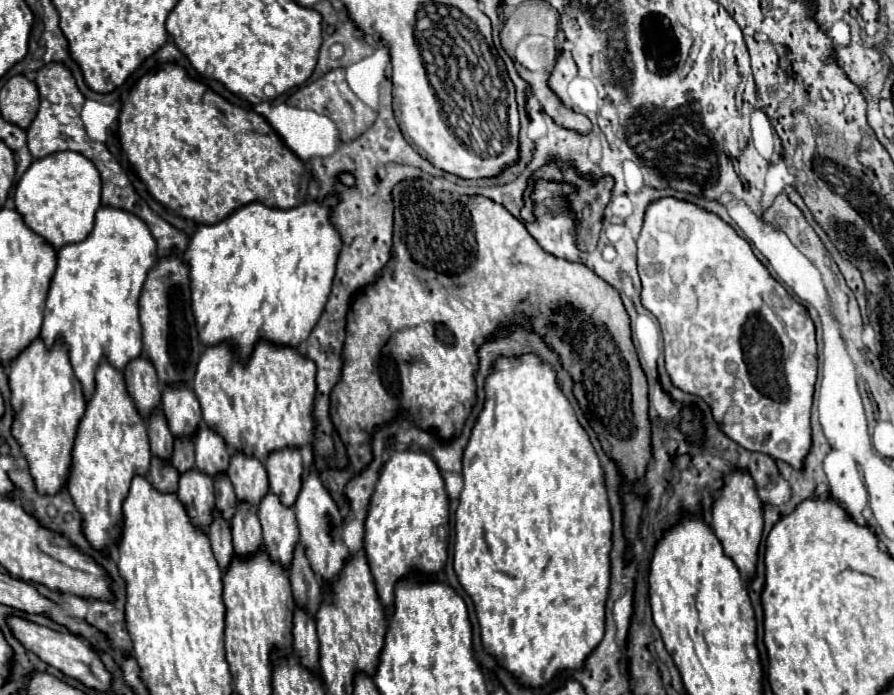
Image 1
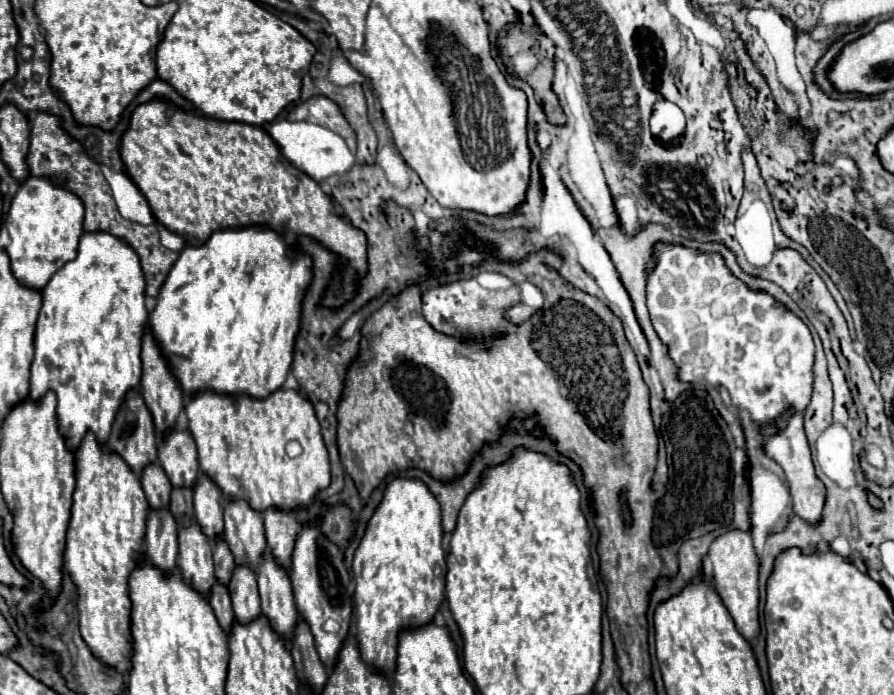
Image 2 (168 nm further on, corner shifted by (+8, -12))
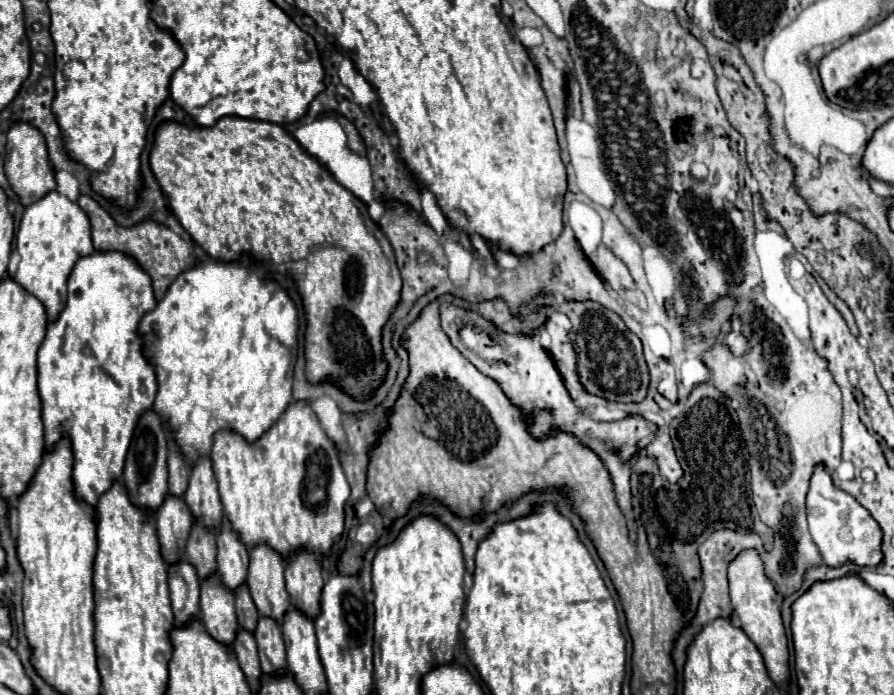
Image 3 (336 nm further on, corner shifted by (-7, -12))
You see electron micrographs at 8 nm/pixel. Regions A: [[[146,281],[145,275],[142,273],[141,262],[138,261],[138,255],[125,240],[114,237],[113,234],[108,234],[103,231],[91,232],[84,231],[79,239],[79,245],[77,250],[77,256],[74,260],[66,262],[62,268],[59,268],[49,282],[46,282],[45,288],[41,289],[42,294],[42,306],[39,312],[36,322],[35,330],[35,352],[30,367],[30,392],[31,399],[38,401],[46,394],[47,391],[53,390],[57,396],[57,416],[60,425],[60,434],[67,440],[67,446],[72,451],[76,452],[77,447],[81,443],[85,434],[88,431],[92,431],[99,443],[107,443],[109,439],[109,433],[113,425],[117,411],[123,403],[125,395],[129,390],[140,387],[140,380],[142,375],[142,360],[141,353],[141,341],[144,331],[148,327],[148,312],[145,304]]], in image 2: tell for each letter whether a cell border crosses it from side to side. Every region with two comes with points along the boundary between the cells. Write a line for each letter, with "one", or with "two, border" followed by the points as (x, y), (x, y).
A: one

